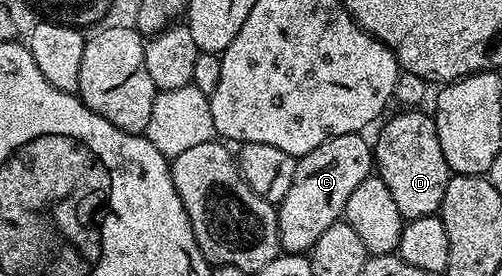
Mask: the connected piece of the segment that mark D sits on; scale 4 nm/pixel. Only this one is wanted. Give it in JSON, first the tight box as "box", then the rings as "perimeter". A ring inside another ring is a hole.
{"box":[373,110,453,221],"perimeter":[[[399,110],[373,140],[373,168],[389,186],[389,194],[404,221],[436,215],[445,198],[445,186],[453,175],[451,167],[441,154],[437,126],[423,110]]]}

